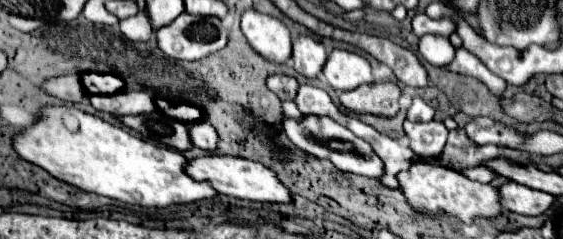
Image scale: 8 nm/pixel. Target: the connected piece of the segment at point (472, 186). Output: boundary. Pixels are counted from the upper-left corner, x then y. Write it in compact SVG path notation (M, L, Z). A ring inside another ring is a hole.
M413 163L409 171L401 171L397 177L407 201L413 205L415 211L425 211L431 215L445 213L445 215L459 217L465 223L473 223L473 219L477 217L493 217L503 211L501 203L497 203L495 187L469 181L467 177L463 177L453 169L445 169L429 163Z

